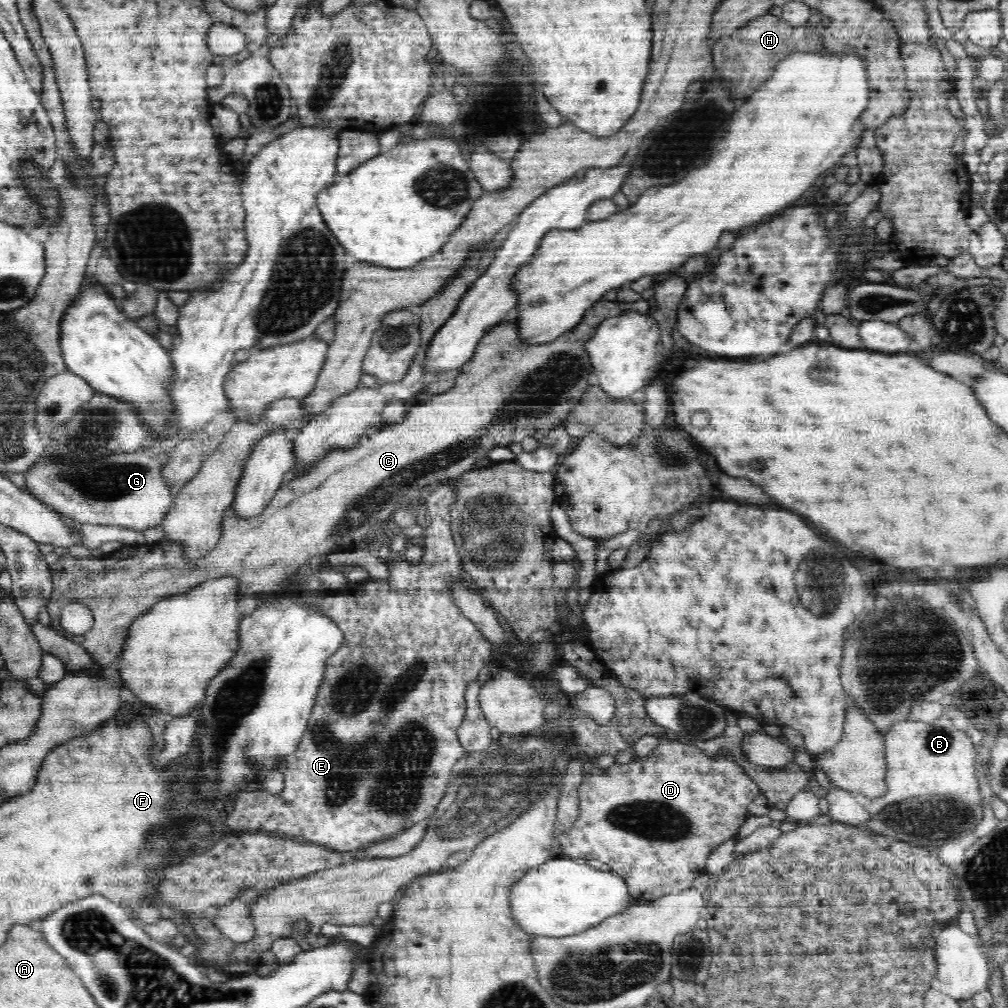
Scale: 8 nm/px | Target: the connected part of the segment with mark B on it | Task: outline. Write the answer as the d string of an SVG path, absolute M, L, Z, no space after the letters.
M942 715L934 722L922 722L921 719L907 719L894 723L883 734L887 775L887 791L877 800L869 800L866 810L870 818L864 824L858 824L867 832L890 836L900 842L910 842L928 848L928 844L942 844L944 838L960 837L975 830L982 820L983 799L978 792L978 779L974 773L977 746L968 737L965 730L956 726L950 716Z

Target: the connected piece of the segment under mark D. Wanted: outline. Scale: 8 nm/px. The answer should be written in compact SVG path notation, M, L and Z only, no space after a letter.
M664 734L660 744L656 746L650 755L643 755L642 758L633 758L628 763L616 763L616 766L608 770L594 768L585 772L583 781L578 786L578 814L571 826L565 831L557 834L559 846L558 850L564 850L565 856L574 859L587 860L588 858L598 859L604 864L608 864L608 870L618 870L622 878L628 878L628 887L633 898L636 898L636 904L656 900L666 894L676 894L694 886L694 880L700 874L706 873L706 860L708 856L727 840L737 838L740 826L750 817L749 806L759 795L759 786L742 770L742 767L728 755L728 753L716 753L715 755L706 755L702 749L696 746L682 744L673 736Z

